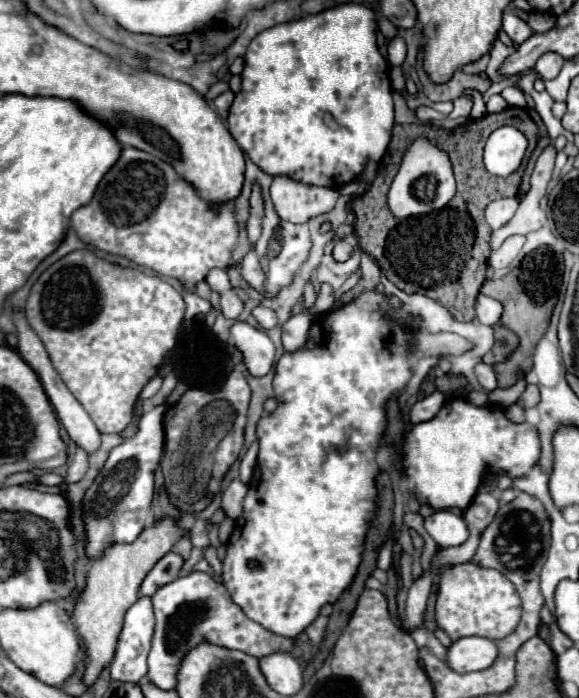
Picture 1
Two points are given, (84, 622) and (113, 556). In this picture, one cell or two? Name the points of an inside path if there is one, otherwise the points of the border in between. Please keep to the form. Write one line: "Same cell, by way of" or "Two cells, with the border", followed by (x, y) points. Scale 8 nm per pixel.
Same cell, by way of (99, 591)

